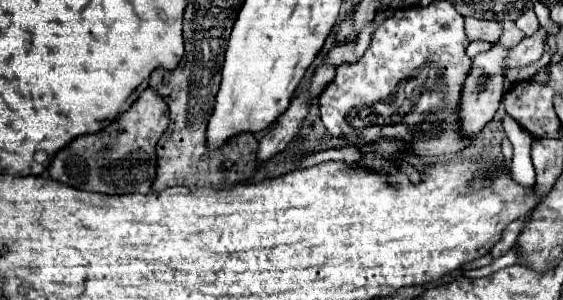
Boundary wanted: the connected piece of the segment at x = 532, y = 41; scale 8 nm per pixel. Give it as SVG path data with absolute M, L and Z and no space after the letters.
M539 28L533 36L525 38L521 44L509 50L509 68L523 68L529 66L531 62L537 62L543 56L545 50L545 40L547 40L547 30Z

